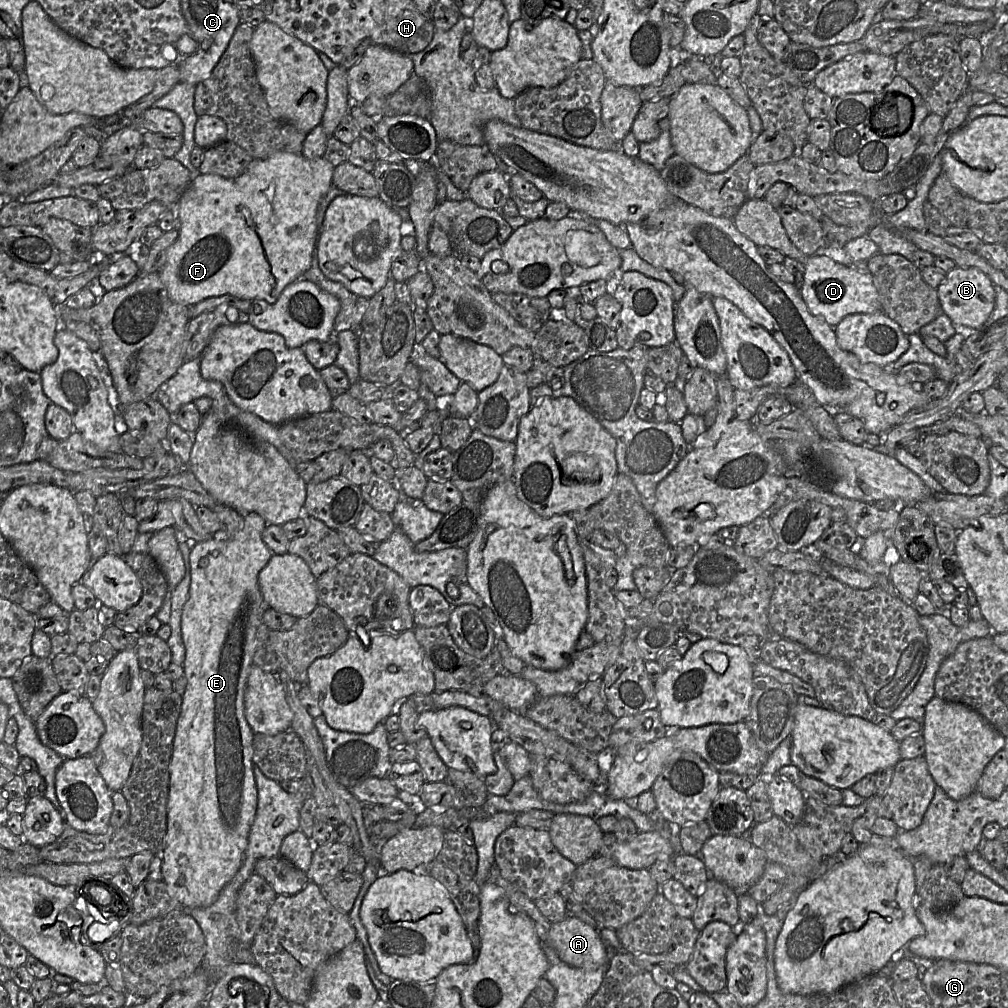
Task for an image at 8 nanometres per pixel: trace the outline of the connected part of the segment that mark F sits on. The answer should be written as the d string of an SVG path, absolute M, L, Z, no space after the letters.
M276 152L264 159L254 159L246 170L236 178L225 178L213 174L200 174L193 177L177 203L174 205L176 217L179 219L179 236L168 248L166 260L160 271L160 279L171 300L191 306L206 298L230 295L248 300L265 300L272 304L277 301L282 291L303 276L311 268L313 254L318 239L317 212L322 199L332 187L335 166L324 158L309 159L301 154Z

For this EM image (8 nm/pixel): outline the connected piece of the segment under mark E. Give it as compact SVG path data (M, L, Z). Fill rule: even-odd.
M256 512L243 514L241 528L231 537L211 538L194 545L191 549L187 543L179 543L179 549L185 563L186 572L190 574L190 587L188 599L181 614L181 635L185 646L185 660L182 664L184 676L187 679L187 686L182 695L182 708L177 722L176 733L173 741L173 752L170 762L170 784L167 802L167 833L164 846L159 855L161 858L162 881L166 884L169 894L175 898L184 909L189 910L198 907L210 906L219 896L224 887L234 878L240 870L245 859L249 842L249 833L253 824L257 803L258 791L254 775L253 762L253 741L255 733L247 722L245 716L245 694L248 678L254 666L254 655L259 648L266 645L269 629L263 624L263 613L267 610L267 604L261 593L258 576L274 554L264 543L262 532L267 523L264 518Z

